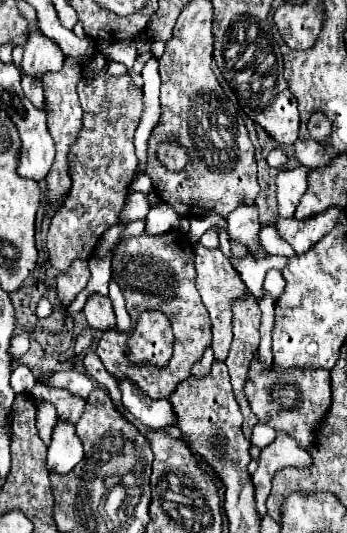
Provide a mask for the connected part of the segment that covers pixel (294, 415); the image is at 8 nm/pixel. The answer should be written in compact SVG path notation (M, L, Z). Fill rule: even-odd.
M258 356L254 358L254 362L250 364L250 372L248 372L248 382L246 382L246 398L254 410L254 414L258 416L258 420L262 424L272 426L274 430L280 432L288 432L290 436L294 436L302 448L308 448L312 444L314 438L314 430L318 428L318 424L322 422L322 418L326 416L328 408L330 408L330 372L328 370L304 370L304 368L292 368L292 370L262 370L262 364L258 360ZM274 376L278 382L292 382L298 390L298 404L294 408L284 408L282 404L278 404L272 398L272 390L274 390Z

